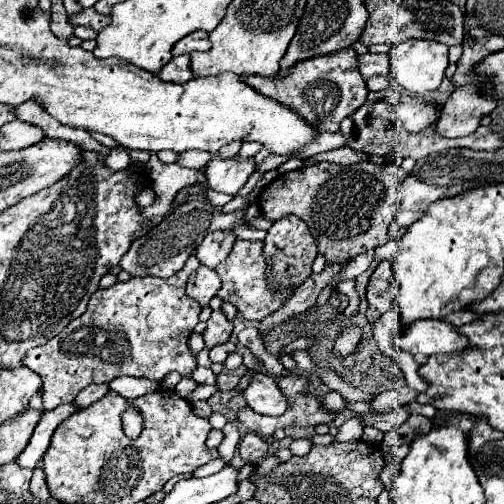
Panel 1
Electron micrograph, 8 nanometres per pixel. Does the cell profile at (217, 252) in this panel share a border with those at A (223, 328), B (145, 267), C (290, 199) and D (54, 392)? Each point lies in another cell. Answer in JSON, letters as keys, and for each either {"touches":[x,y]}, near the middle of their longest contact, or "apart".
{"A":"apart","B":{"touches":[208,234]},"C":"apart","D":{"touches":[197,258]}}

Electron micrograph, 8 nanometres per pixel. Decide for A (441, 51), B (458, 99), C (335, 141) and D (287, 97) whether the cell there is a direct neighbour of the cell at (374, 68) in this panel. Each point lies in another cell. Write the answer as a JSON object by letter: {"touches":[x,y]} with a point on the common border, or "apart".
{"A":{"touches":[388,64]},"B":"apart","C":"apart","D":{"touches":[359,69]}}

